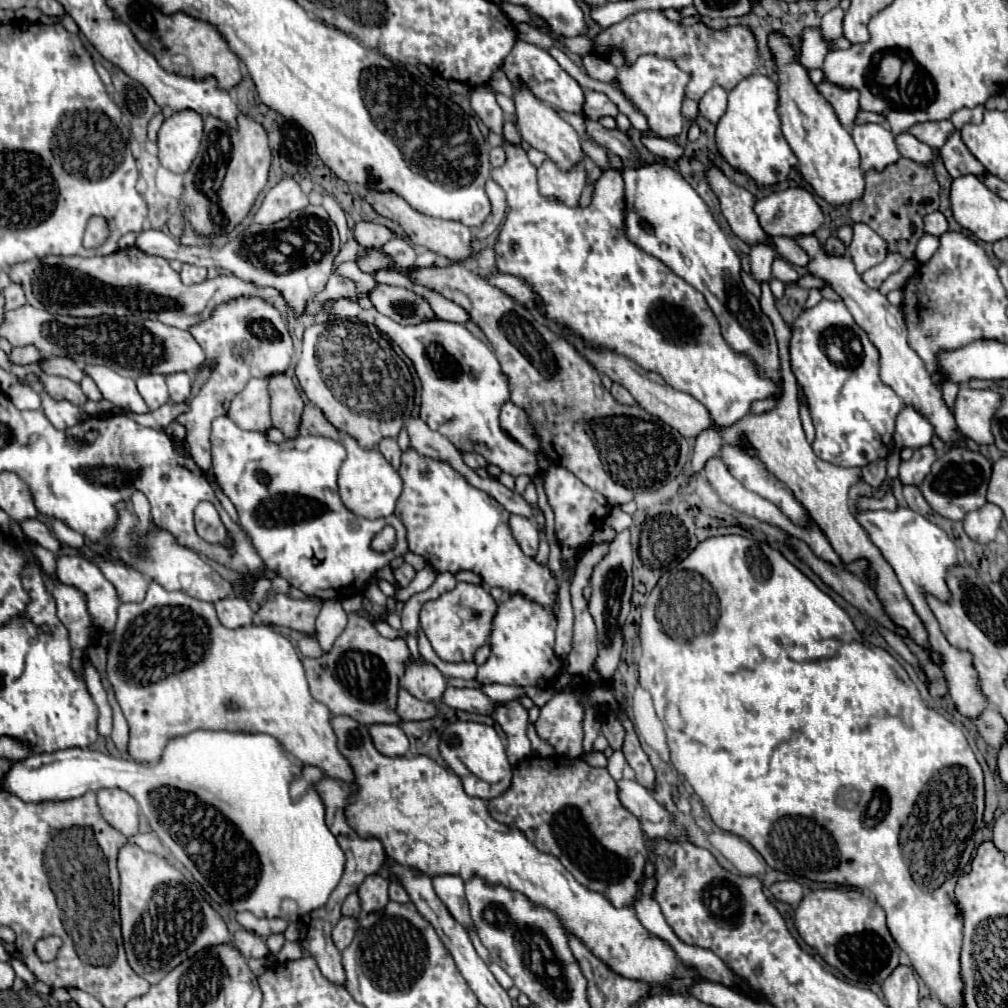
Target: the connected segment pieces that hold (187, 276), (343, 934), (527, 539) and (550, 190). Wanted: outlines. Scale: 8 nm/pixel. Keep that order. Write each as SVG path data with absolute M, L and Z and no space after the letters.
M183 265L181 269L181 281L185 285L193 285L193 283L201 283L207 277L207 269L205 267L195 267L195 265Z
M341 917L341 921L333 929L333 941L339 951L343 951L351 941L357 931L357 919L353 917Z
M511 515L509 519L509 527L513 531L515 541L519 543L521 551L529 557L537 555L537 545L539 545L539 531L535 527L535 523L527 517L519 517L519 515Z
M545 159L539 167L539 191L545 197L557 197L565 205L579 205L581 191L587 183L585 163L573 165L569 171L561 171L551 159Z

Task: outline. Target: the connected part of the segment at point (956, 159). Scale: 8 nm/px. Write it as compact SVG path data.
M955 131L947 139L947 143L941 147L941 159L953 179L961 177L961 175L969 175L969 173L973 173L977 177L987 173L987 169L971 155L967 145L961 141L959 131Z

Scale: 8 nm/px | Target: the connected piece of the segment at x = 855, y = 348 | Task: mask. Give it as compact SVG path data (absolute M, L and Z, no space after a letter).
M821 299L815 307L805 309L797 317L791 337L791 367L797 383L807 395L807 405L817 431L813 441L813 451L817 457L841 467L865 467L889 455L889 447L893 445L895 417L901 411L903 401L879 379L879 351L869 341L867 333L855 323L843 301Z

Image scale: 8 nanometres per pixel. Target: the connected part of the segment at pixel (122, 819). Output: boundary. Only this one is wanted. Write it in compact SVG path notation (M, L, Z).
M99 789L97 803L99 803L101 815L111 827L121 831L125 837L131 837L137 833L139 805L129 793L121 789Z

